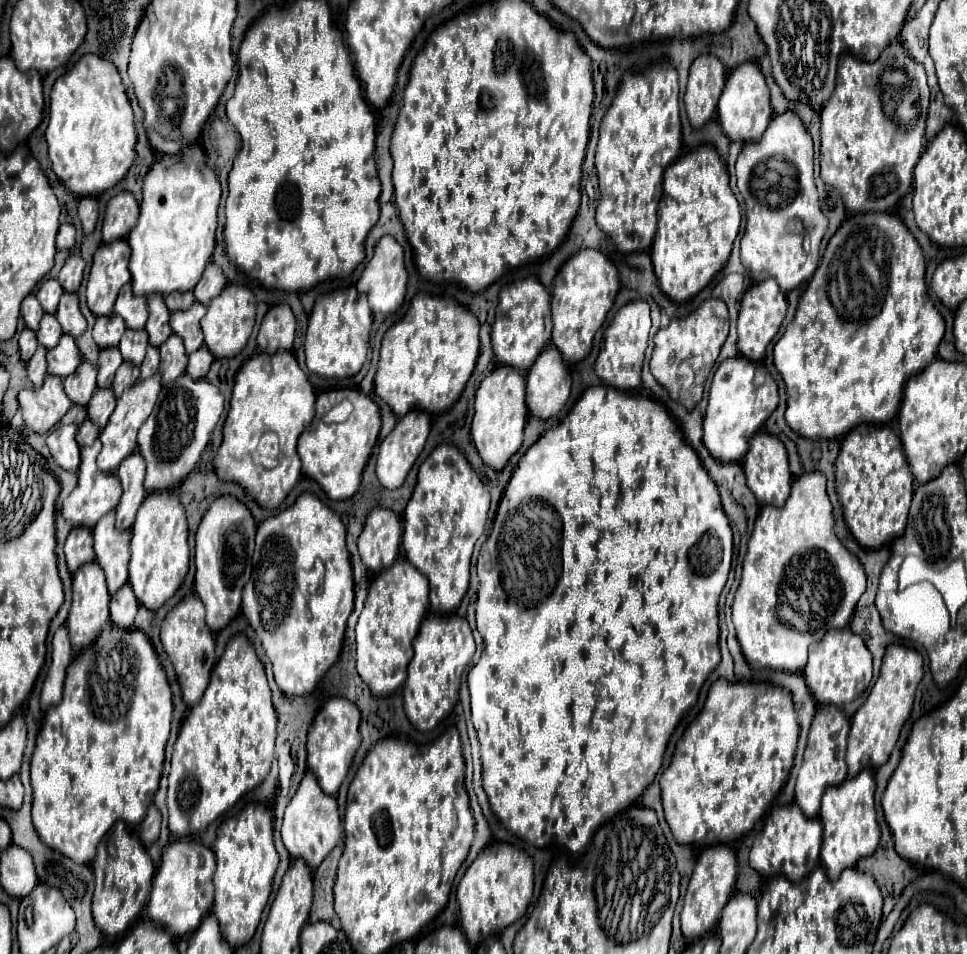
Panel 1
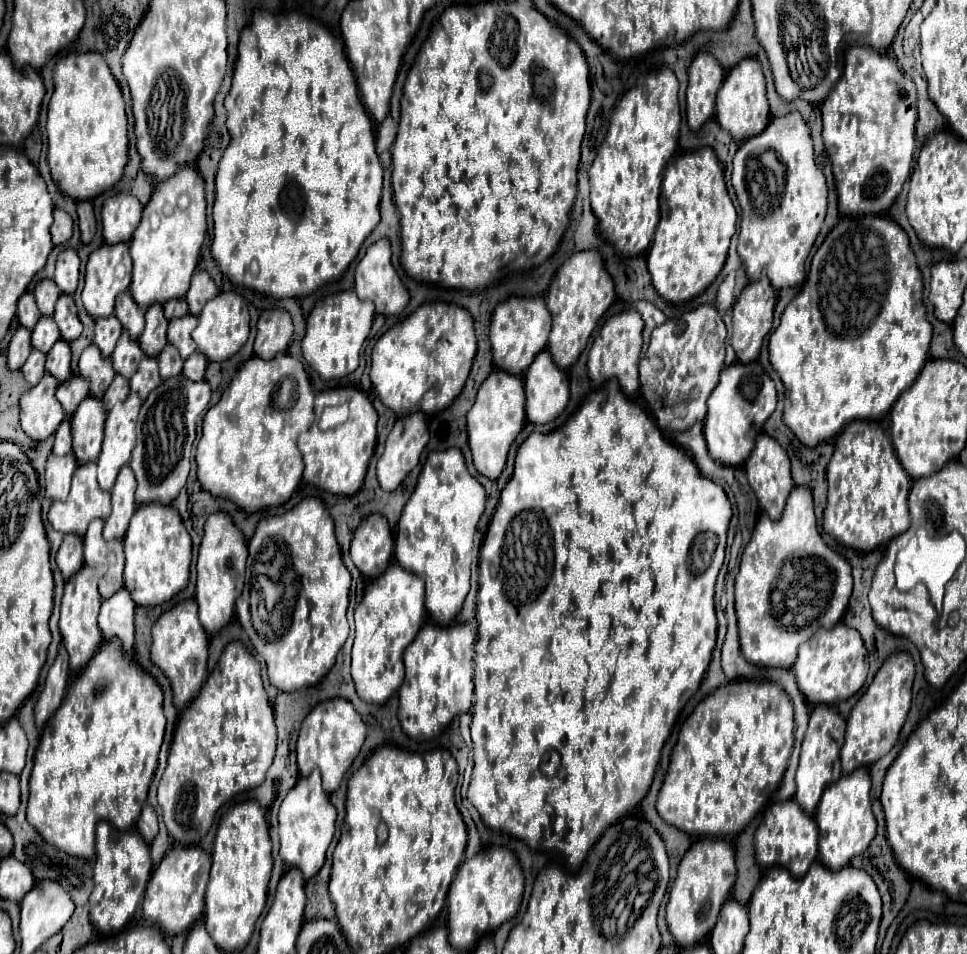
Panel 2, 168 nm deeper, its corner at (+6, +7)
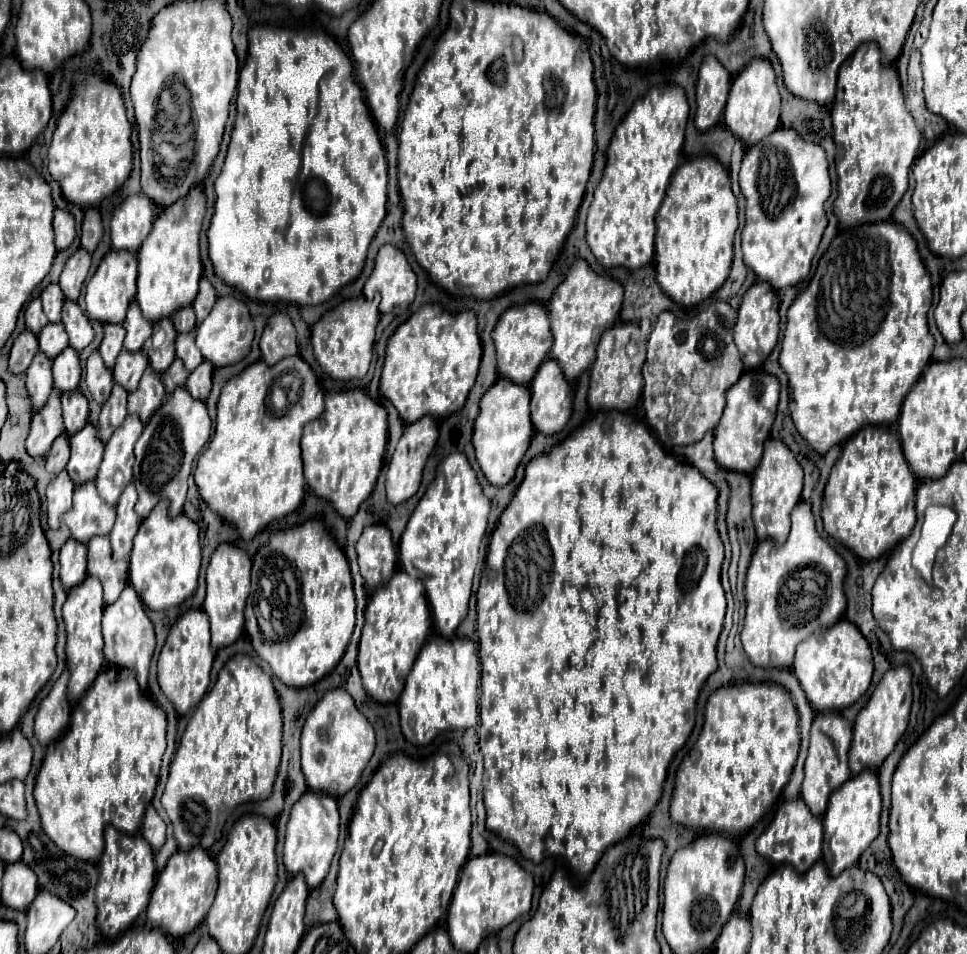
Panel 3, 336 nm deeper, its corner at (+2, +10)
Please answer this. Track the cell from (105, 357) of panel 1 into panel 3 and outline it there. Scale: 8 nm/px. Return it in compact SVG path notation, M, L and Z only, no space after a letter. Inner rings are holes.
M93 350L89 354L89 358L87 358L87 364L85 364L85 384L87 384L87 388L93 394L97 404L103 404L109 398L109 394L111 394L113 374L103 364L103 360L101 360L97 350Z

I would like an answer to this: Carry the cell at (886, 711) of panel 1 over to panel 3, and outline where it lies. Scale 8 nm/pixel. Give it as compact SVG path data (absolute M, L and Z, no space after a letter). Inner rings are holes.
M899 666L885 672L881 682L873 690L869 702L857 714L857 720L853 726L851 750L849 750L849 768L853 776L859 774L863 768L877 770L881 762L893 752L897 740L905 734L909 712L911 712L911 678L913 674L909 666Z

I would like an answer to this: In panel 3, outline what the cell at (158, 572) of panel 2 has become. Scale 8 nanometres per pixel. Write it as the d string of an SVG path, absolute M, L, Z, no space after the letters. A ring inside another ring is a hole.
M167 500L159 502L159 506L155 506L155 510L151 510L151 514L141 522L129 558L129 582L143 604L151 610L165 610L181 604L195 592L199 578L199 528L185 514L171 518L167 506Z

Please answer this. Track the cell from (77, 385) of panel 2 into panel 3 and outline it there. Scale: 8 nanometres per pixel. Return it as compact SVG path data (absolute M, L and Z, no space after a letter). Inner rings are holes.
M79 390L63 392L61 394L61 408L63 408L63 420L65 420L65 430L69 436L79 432L87 420L89 420L89 404L87 398Z

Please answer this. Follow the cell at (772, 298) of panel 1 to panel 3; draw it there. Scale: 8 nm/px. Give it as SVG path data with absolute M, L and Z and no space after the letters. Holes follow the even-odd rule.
M755 282L743 296L743 304L737 312L735 324L735 344L739 348L745 368L751 370L765 362L765 358L777 344L777 334L779 334L779 296L769 282Z

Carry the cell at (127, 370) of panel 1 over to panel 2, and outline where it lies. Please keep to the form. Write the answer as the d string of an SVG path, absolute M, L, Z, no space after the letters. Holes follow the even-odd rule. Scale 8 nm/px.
M115 375L113 383L109 385L109 389L105 391L105 397L103 397L103 405L105 405L105 411L113 409L117 403L125 401L129 395L129 381L121 375Z

